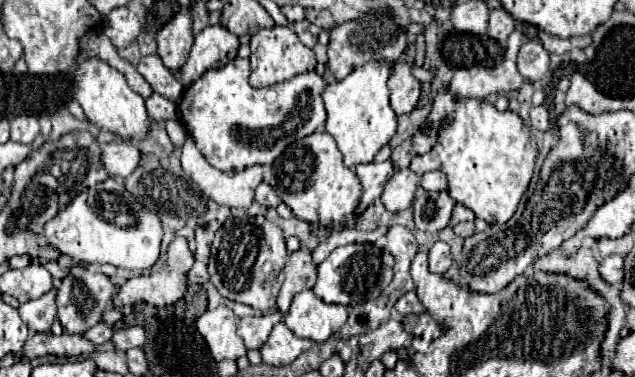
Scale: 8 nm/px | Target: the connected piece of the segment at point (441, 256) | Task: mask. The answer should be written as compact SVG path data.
M442 240L434 242L434 246L428 252L428 260L430 260L430 272L434 274L444 274L450 264L452 264L452 256L450 256L450 246Z

